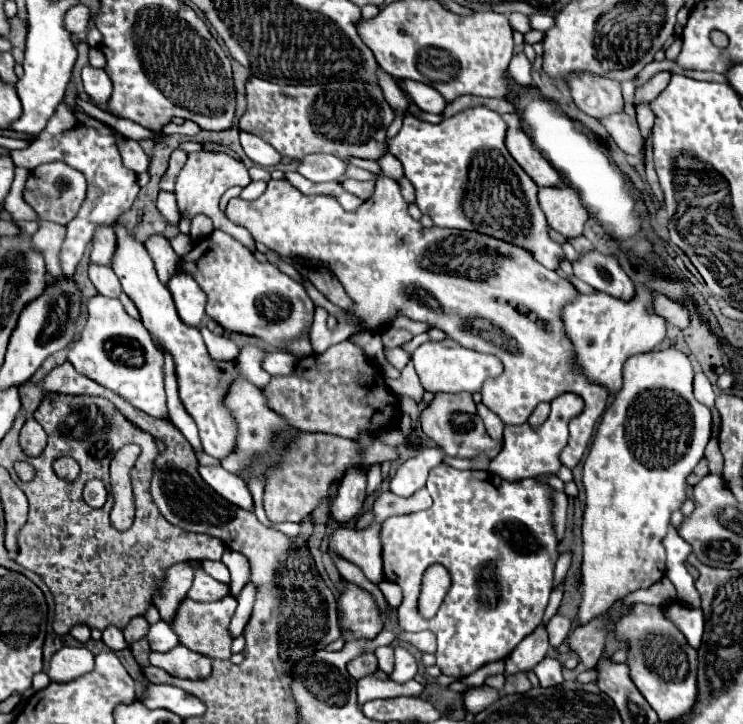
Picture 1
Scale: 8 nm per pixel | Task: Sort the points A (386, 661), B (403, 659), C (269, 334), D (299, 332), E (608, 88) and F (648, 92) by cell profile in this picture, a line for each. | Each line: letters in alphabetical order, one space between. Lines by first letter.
A
B
C D
E
F

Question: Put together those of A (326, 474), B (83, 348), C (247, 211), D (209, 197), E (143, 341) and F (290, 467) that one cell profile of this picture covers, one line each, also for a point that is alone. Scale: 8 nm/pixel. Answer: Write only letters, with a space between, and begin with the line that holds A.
A F
B E
C
D

